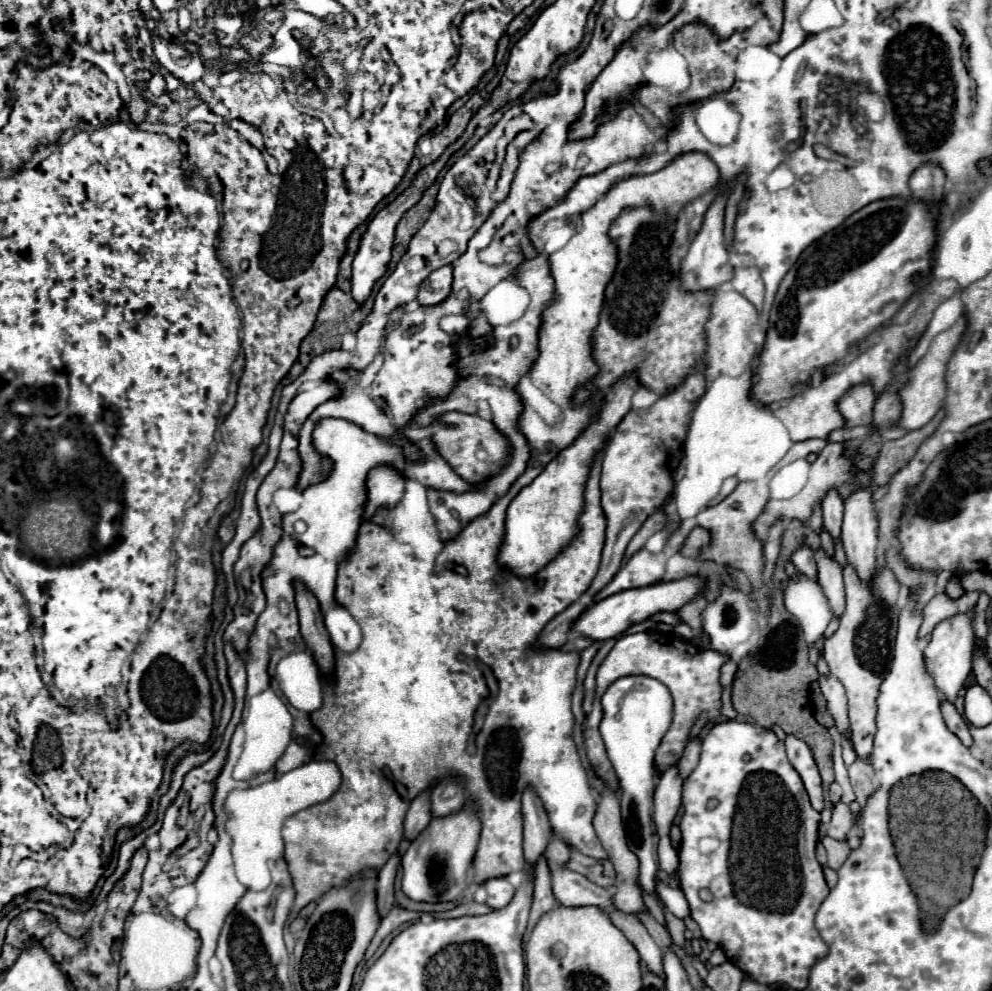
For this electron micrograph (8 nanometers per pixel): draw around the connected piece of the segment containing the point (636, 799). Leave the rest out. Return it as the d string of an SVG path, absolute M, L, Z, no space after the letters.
M629 675L617 679L603 695L603 721L601 737L609 761L621 783L621 813L629 841L629 849L639 857L639 881L647 893L655 891L657 861L657 831L653 823L653 789L655 771L653 757L663 735L667 733L673 717L673 699L663 683L643 675Z

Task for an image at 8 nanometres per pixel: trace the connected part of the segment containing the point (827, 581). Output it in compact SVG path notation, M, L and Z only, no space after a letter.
M823 549L815 551L815 559L817 559L817 567L819 567L819 585L823 587L823 593L827 595L827 603L835 615L823 635L825 639L829 639L835 633L835 627L839 627L839 617L843 615L843 607L845 607L843 575L841 575L841 567L837 565L837 561L829 559L823 553Z

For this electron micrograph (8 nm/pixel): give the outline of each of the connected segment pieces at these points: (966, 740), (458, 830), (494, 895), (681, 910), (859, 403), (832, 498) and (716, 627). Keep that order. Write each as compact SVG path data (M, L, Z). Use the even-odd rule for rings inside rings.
M941 701L941 713L943 713L943 719L945 719L949 731L955 733L965 747L971 747L971 745L973 745L973 739L971 739L971 733L969 733L969 725L967 725L967 721L957 713L957 709L953 707L953 703Z
M469 805L459 813L431 819L431 823L421 831L421 835L409 845L407 853L401 859L401 891L413 901L427 903L443 903L455 901L467 885L467 875L471 869L471 861L479 843L481 823L477 811Z
M503 877L485 881L485 889L487 889L487 893L489 893L487 905L489 905L491 909L501 909L501 907L505 907L505 905L513 899L513 895L515 895L515 887L513 887L507 879L503 879Z
M657 879L657 891L659 891L659 897L665 901L667 911L671 911L679 919L685 919L689 915L689 903L681 889L673 889Z
M869 385L853 387L841 401L839 411L845 417L845 427L855 427L861 423L861 415L869 413L875 405L875 393Z
M829 491L829 495L823 501L823 519L825 529L833 539L841 537L841 523L843 523L843 501L839 499L837 491Z
M723 587L721 595L703 611L703 631L711 637L711 649L727 655L753 633L755 611L751 599L733 587Z

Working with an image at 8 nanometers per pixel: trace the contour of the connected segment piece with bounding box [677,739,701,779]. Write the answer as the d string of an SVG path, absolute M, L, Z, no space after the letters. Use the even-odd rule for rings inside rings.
M695 739L695 741L691 741L687 747L685 747L685 753L683 753L683 757L681 757L681 761L679 761L679 775L683 777L683 779L687 779L687 775L691 775L691 771L697 767L697 763L699 763L699 751L701 751L701 743Z

